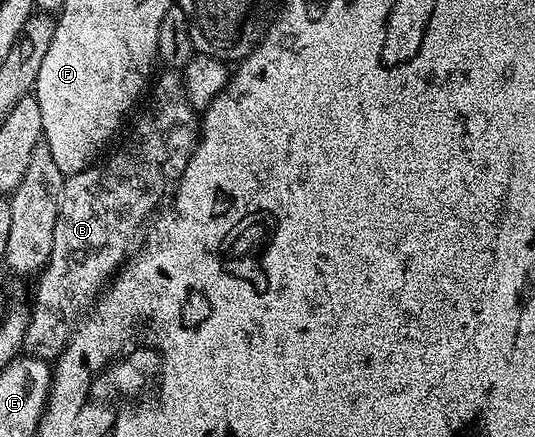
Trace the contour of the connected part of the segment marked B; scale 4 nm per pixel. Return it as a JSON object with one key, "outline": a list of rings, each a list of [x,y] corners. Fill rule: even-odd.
{"outline":[[[165,71],[152,84],[151,95],[152,91],[153,100],[149,108],[138,117],[125,144],[106,163],[98,162],[66,178],[63,197],[59,201],[59,217],[55,217],[55,241],[51,241],[51,257],[36,276],[37,292],[31,298],[24,354],[34,359],[55,361],[60,357],[83,312],[105,290],[122,264],[134,254],[139,236],[151,216],[177,190],[177,182],[183,177],[187,161],[197,147],[199,115],[189,103],[184,78],[176,72]]]}

